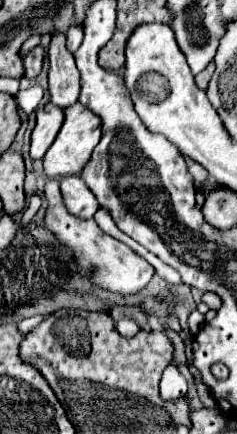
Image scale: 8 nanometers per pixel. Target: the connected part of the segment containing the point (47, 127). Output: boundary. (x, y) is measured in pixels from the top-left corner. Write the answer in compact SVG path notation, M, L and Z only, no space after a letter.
M46 104L36 110L36 128L32 132L32 144L30 144L32 160L40 160L46 154L58 130L62 128L62 122L64 122L64 112L58 110L58 106Z

